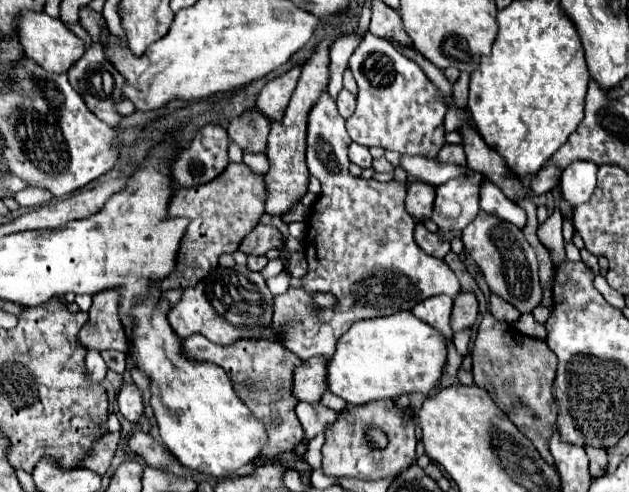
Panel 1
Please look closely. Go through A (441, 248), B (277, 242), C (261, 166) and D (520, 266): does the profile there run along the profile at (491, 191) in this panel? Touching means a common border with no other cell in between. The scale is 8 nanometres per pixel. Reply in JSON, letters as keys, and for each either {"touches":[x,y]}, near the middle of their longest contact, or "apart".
{"A":"apart","B":"apart","C":"apart","D":{"touches":[501,219]}}

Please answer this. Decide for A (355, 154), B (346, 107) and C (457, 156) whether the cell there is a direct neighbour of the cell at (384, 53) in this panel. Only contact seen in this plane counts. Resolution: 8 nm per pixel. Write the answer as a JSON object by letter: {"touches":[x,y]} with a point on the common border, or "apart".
{"A":{"touches":[360,144]},"B":{"touches":[354,109]},"C":{"touches":[439,150]}}

